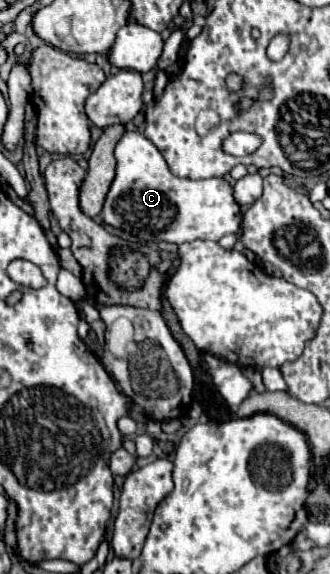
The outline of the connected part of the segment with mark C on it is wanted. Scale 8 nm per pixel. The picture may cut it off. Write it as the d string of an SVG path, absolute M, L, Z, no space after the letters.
M135 129L127 131L123 139L117 143L115 157L117 157L117 175L113 179L113 185L103 205L105 223L119 229L131 227L129 233L139 235L139 239L143 241L169 241L177 245L195 239L219 241L223 235L237 233L241 229L241 207L233 197L233 187L223 177L195 181L195 179L173 175L161 151L141 131Z

